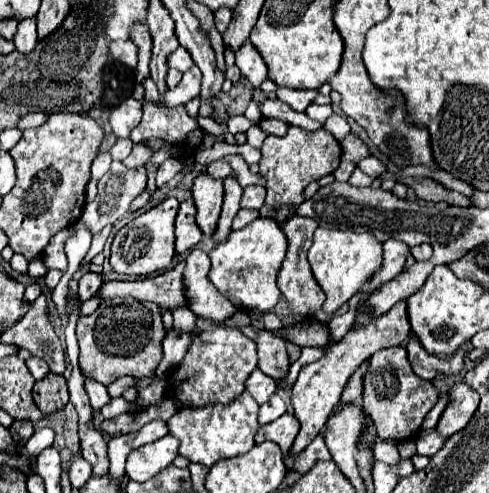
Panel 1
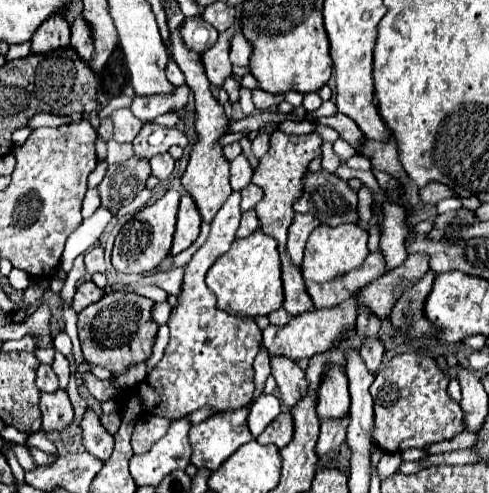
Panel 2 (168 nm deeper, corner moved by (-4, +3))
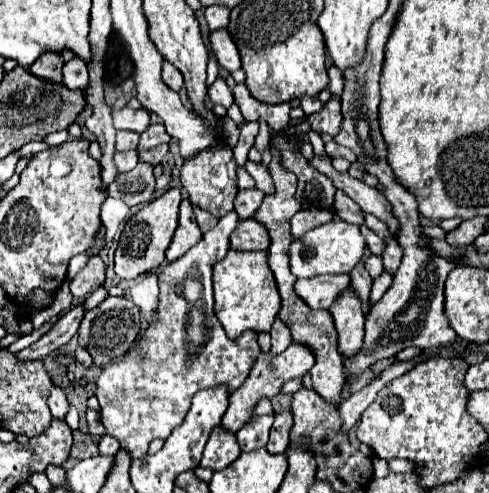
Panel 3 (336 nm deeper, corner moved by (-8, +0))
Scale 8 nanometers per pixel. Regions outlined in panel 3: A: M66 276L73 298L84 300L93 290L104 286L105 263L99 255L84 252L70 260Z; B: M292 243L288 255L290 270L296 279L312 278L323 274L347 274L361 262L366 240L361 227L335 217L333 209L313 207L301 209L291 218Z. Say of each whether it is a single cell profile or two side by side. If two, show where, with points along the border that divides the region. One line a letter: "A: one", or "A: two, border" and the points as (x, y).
A: two, border (90, 254), (83, 266), (69, 281)
B: two, border (335, 217), (314, 227), (293, 238)

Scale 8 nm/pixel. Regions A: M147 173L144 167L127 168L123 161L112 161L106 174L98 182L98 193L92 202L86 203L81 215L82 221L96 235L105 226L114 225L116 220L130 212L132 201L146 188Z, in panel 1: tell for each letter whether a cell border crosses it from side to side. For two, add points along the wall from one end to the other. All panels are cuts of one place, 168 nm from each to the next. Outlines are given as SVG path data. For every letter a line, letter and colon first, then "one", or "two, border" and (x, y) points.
A: one

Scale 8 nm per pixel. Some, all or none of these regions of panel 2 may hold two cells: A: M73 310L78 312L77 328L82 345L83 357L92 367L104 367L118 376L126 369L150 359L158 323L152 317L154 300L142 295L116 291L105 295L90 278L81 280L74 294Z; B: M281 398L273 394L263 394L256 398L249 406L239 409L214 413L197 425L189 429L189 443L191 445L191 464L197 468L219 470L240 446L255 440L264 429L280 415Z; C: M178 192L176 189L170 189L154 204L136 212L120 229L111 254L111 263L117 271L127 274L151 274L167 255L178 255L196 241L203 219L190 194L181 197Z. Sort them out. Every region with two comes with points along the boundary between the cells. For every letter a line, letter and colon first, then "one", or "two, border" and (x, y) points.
A: two, border (104, 293), (98, 300), (88, 304), (78, 312)
B: two, border (249, 406), (247, 427), (254, 438)
C: two, border (181, 197), (178, 201), (171, 252)

